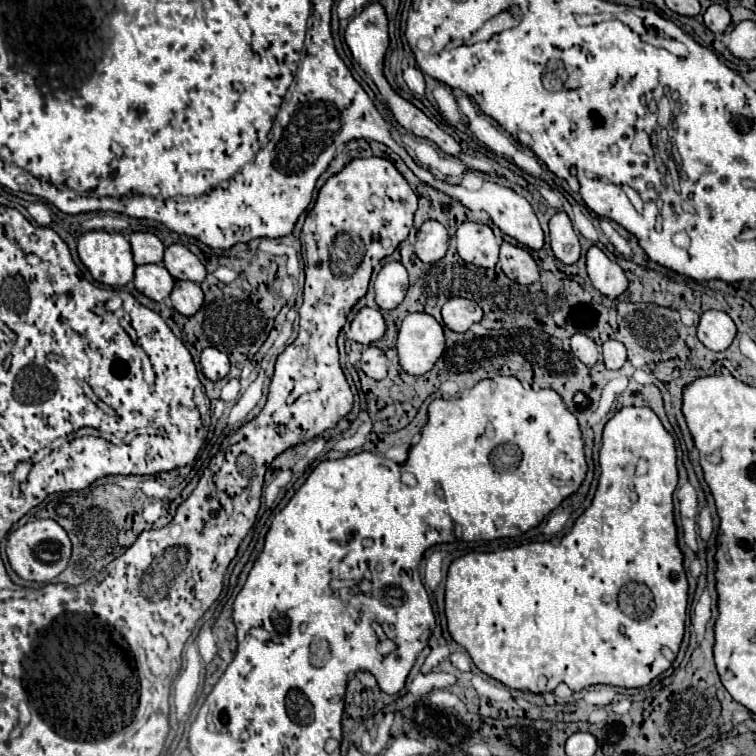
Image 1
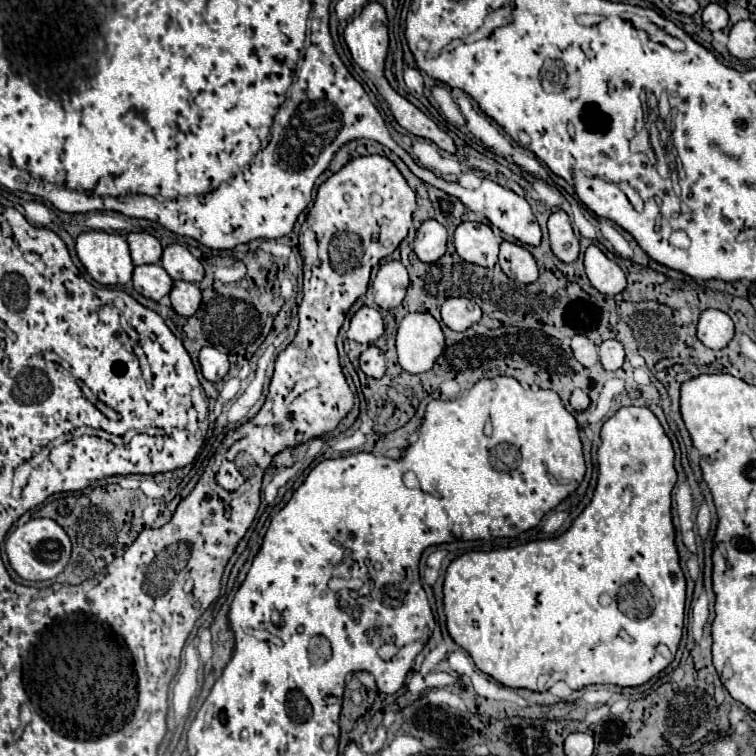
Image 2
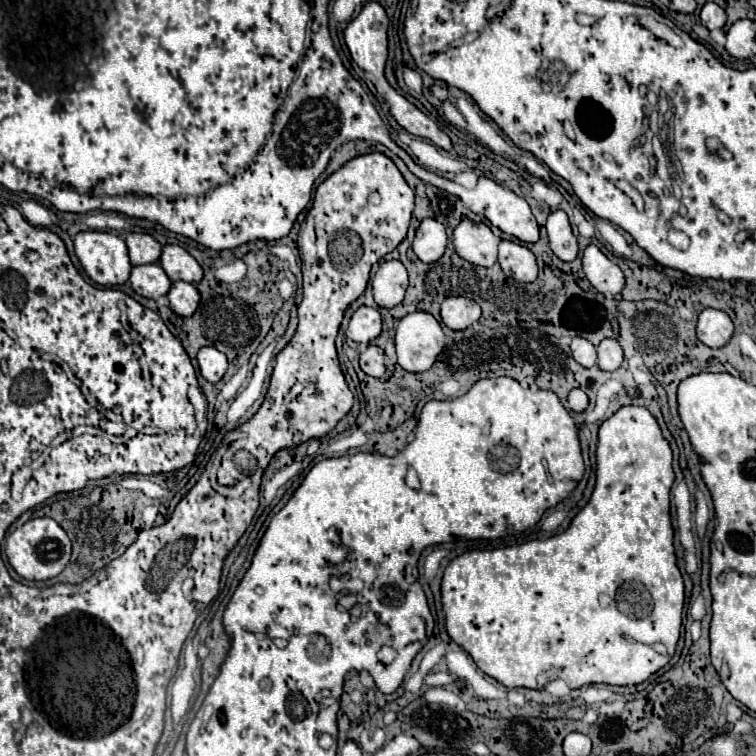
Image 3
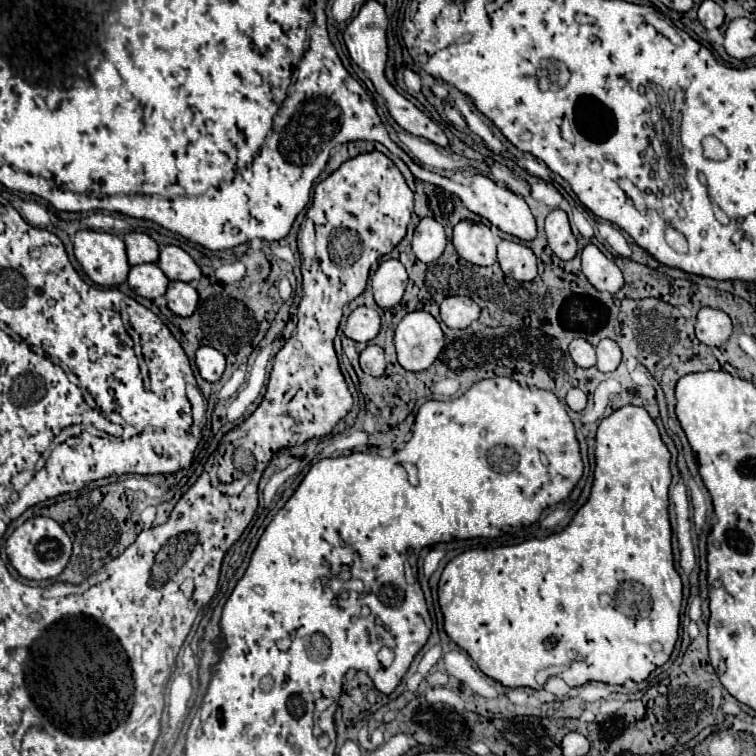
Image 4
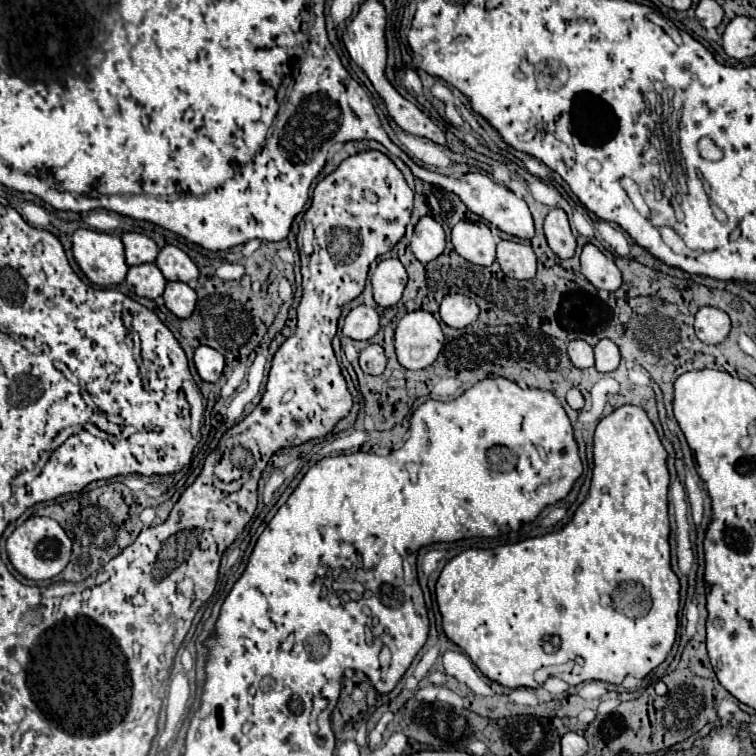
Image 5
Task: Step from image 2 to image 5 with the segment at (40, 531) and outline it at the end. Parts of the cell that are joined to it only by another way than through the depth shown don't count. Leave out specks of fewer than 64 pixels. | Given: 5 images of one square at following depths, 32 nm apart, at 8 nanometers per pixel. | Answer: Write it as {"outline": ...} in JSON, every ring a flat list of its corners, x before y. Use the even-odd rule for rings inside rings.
{"outline":[[32,516,8,536,6,550,8,550,12,566,22,576,26,576,30,580,48,580,48,578,58,576,66,568,66,564,70,560,70,552,72,552,72,542,56,520]]}

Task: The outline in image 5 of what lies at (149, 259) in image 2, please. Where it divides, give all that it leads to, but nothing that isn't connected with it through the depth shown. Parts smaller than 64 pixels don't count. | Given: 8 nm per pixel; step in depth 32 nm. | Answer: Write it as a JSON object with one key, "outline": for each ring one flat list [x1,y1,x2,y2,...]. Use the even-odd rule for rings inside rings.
{"outline":[[126,232,122,234,122,244,124,244,124,256,128,266,154,262,158,256,158,246,154,244,154,240,150,240,144,234]]}

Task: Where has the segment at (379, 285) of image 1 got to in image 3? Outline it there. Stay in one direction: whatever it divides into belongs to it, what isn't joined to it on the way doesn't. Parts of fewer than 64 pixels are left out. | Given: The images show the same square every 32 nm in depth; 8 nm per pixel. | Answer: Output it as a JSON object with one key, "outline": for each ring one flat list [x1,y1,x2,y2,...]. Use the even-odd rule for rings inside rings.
{"outline":[[386,260,374,274,374,300,380,308,394,308,402,302,408,286,408,274,400,260]]}

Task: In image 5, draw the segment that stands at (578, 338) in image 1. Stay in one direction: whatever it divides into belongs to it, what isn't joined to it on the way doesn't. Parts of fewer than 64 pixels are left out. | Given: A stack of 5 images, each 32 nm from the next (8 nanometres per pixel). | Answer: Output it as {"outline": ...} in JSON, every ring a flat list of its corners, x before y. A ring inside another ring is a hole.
{"outline":[[572,340,568,344,568,358,576,368,590,368,594,366,594,350,584,340]]}

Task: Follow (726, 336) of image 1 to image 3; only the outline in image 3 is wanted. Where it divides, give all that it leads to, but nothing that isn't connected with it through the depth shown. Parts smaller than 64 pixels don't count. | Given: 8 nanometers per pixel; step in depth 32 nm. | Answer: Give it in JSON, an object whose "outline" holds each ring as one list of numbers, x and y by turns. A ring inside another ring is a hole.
{"outline":[[704,308,698,314,696,336,702,344,710,348,722,348,732,338,732,332,734,332,734,324,726,312]]}

